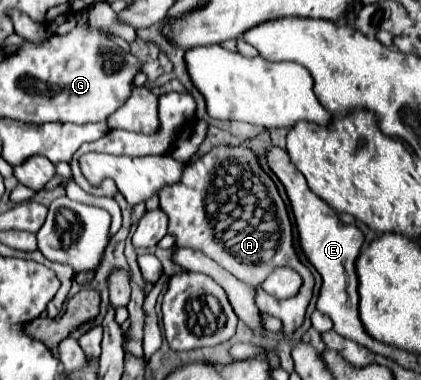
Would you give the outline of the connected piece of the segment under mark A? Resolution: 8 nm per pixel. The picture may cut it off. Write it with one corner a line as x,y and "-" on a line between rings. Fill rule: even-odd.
219,147
209,151
197,163
185,167
185,173
179,183
163,187
159,191
159,201
161,209
169,217
169,233
177,237
175,245
203,251
207,257
211,257
213,261
223,265
229,273
233,273
237,279
249,285
261,285
267,279
267,275
277,267
295,269
303,279
299,293
283,301
275,299
267,291
257,291
257,307
263,313
283,321
283,333
293,333
297,327
303,325
307,305
313,297
313,275
297,259
297,253
293,249
291,221
287,217
285,203
277,193
277,187
271,181
271,177
259,167
257,157
251,149
-
217,177
223,177
223,195
231,195
229,227
223,227
221,223
213,221
205,209
207,189
-
241,187
245,187
245,201
239,201
239,197
235,197

